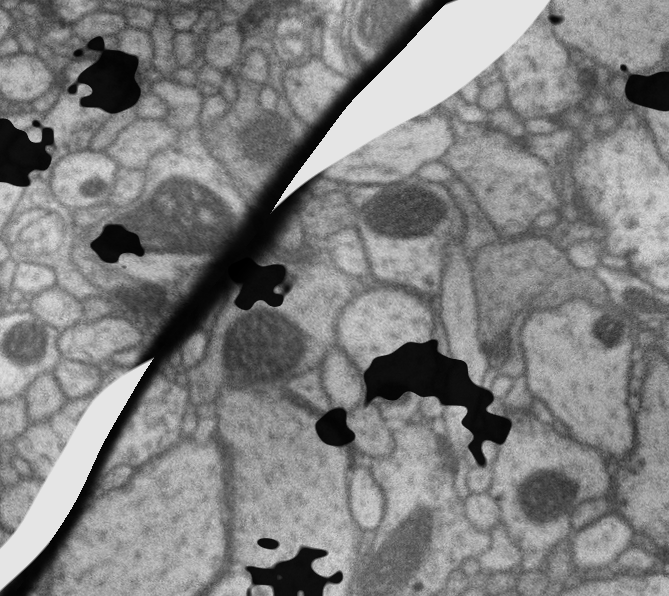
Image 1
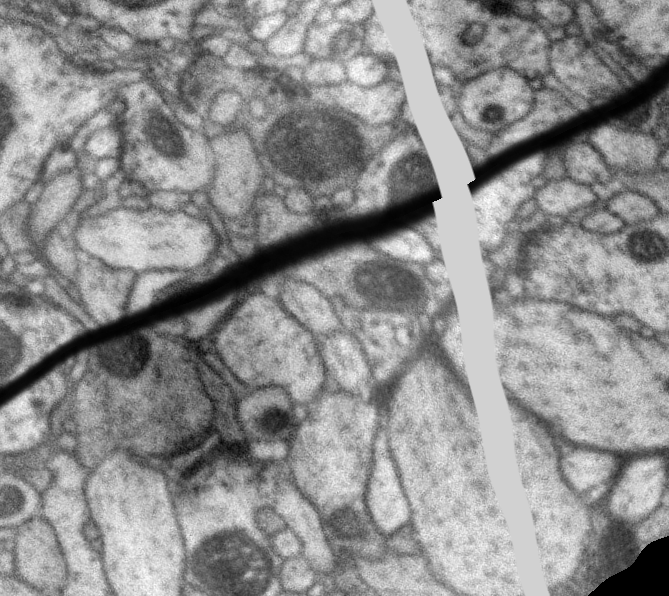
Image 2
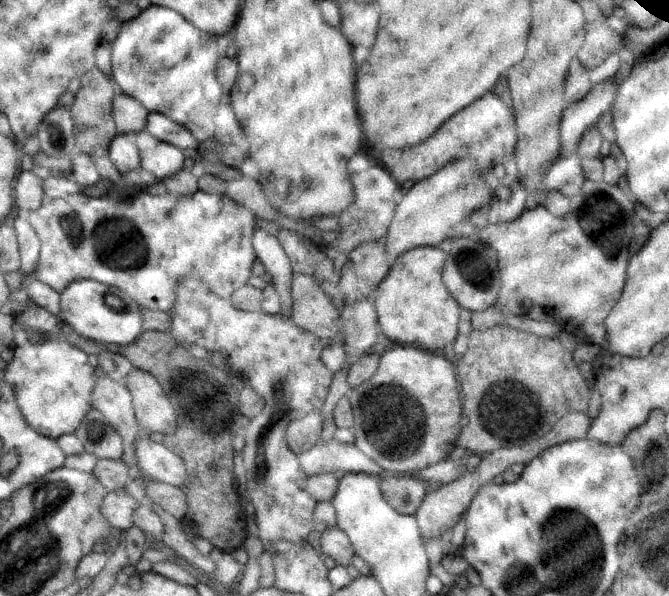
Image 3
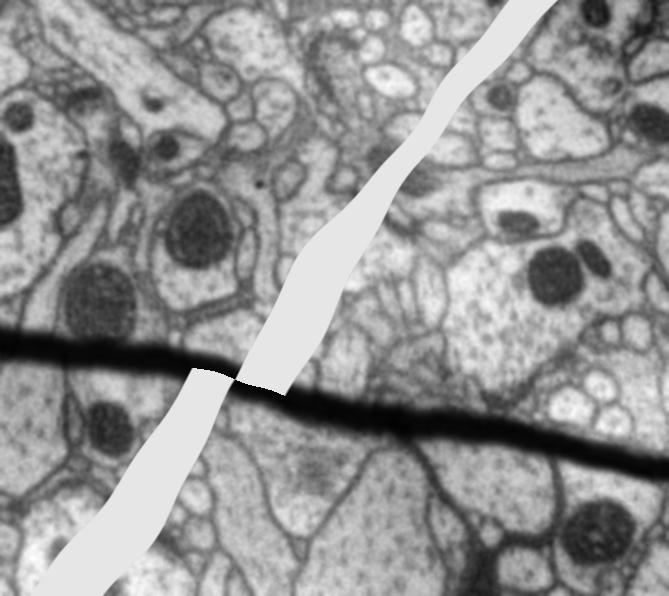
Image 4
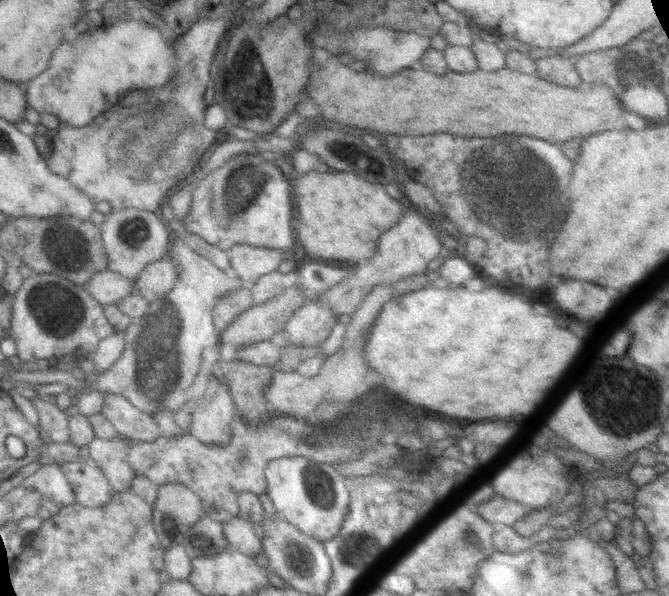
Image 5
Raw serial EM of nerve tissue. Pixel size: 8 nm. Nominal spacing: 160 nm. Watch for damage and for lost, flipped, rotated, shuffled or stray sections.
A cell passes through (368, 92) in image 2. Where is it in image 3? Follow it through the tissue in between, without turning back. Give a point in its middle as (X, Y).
(155, 411)

